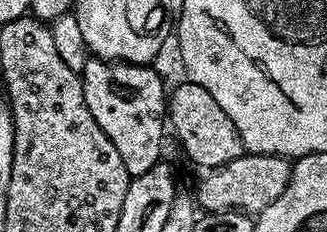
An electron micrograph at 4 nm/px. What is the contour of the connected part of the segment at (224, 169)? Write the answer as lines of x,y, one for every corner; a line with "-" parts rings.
244,153
204,176
206,178
195,190
196,202
207,213
239,210
248,215
258,215
284,193
292,168
288,158
268,153

